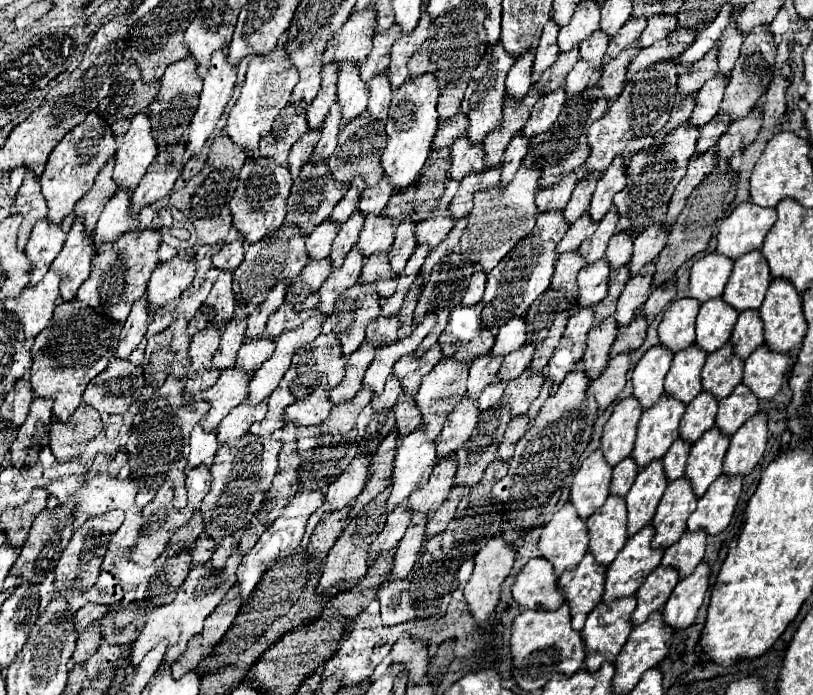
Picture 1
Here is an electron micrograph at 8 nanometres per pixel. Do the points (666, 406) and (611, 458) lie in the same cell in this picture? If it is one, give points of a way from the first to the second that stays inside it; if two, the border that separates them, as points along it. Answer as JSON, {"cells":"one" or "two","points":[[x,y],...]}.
{"cells":"two","points":[[631,455],[635,446],[638,422],[640,421],[640,416],[642,415],[643,409]]}

